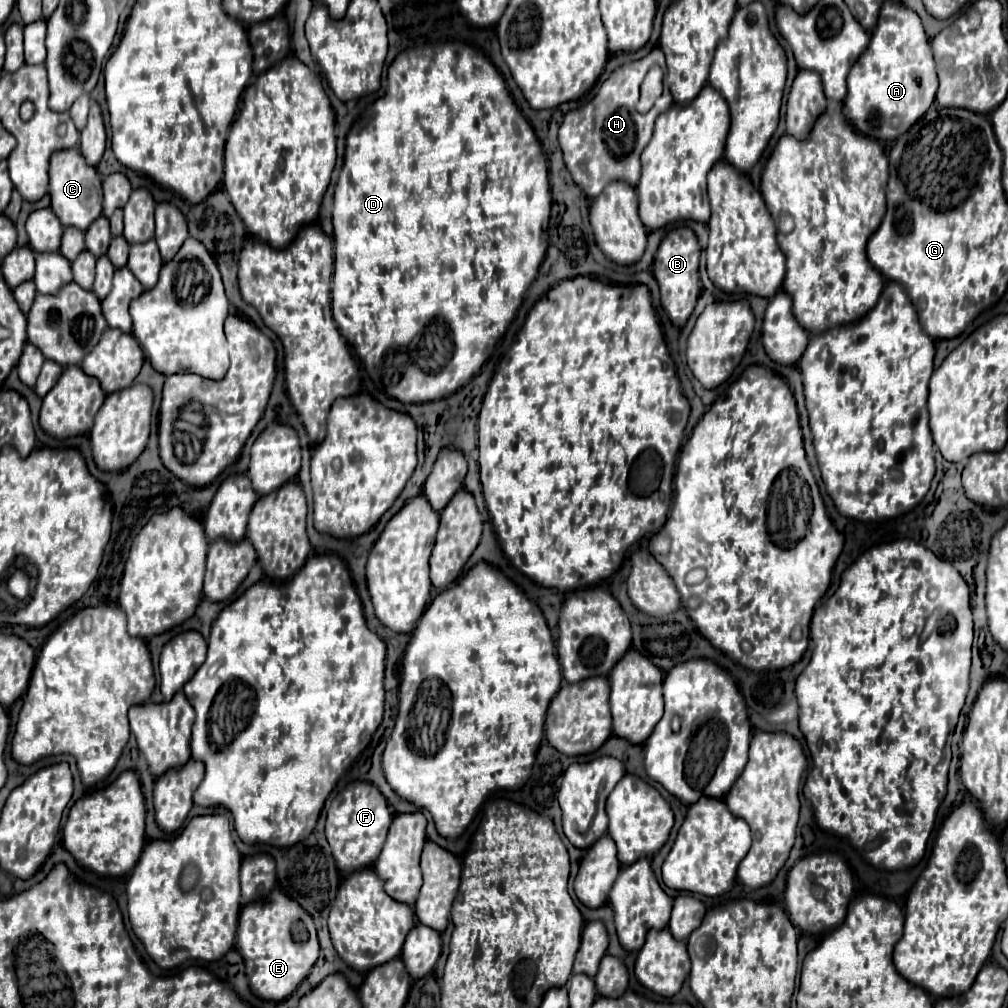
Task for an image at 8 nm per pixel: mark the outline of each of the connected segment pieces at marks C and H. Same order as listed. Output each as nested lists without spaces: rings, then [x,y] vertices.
[[[77,148],[61,150],[53,154],[49,168],[49,196],[51,196],[51,210],[65,228],[73,226],[85,232],[91,226],[91,222],[101,216],[101,208],[103,208],[101,178],[95,168],[87,166],[85,158]]]
[[[655,48],[643,60],[619,66],[601,84],[597,96],[589,104],[565,114],[565,120],[559,128],[559,146],[573,182],[577,182],[587,198],[597,198],[597,194],[601,194],[605,186],[615,180],[623,180],[633,188],[637,186],[641,176],[639,156],[651,140],[653,122],[673,104],[671,96],[665,94],[665,98],[661,98],[661,106],[653,106],[653,110],[649,110],[647,114],[639,114],[635,110],[635,104],[639,102],[641,82],[649,68],[655,64],[665,66],[665,54],[661,52],[661,48]]]

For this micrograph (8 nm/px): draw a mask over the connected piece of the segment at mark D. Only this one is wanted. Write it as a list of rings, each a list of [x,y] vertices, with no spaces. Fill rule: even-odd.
[[[447,42],[447,44],[433,44],[433,46],[405,50],[389,66],[387,82],[389,82],[387,94],[379,98],[353,124],[351,132],[347,134],[345,164],[339,174],[339,182],[335,186],[335,204],[333,204],[335,272],[333,272],[333,288],[331,288],[331,308],[341,336],[355,348],[373,384],[399,402],[421,404],[421,402],[433,402],[449,394],[455,394],[455,390],[459,390],[473,376],[477,376],[481,366],[487,360],[485,350],[497,344],[499,338],[507,332],[509,324],[513,322],[523,302],[527,288],[537,278],[537,270],[549,248],[547,228],[549,228],[552,197],[547,158],[541,150],[541,144],[533,128],[529,126],[529,122],[513,104],[501,74],[495,70],[491,60],[481,50],[475,50],[463,42]],[[435,318],[443,318],[449,324],[449,328],[455,332],[455,354],[451,362],[439,372],[421,372],[421,368],[415,364],[409,364],[405,372],[399,372],[397,366],[393,364],[397,358],[397,348],[401,348],[403,342],[413,342],[413,338],[417,340],[423,328]]]

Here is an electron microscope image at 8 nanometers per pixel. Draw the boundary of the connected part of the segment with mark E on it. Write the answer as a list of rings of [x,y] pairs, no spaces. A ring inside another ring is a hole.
[[[273,890],[267,898],[243,906],[239,916],[237,946],[245,962],[245,974],[249,978],[249,988],[257,998],[267,1002],[283,1002],[297,990],[297,986],[309,976],[313,964],[319,958],[319,942],[313,918],[289,896]],[[301,920],[309,932],[309,940],[295,944],[291,936],[291,924]]]

